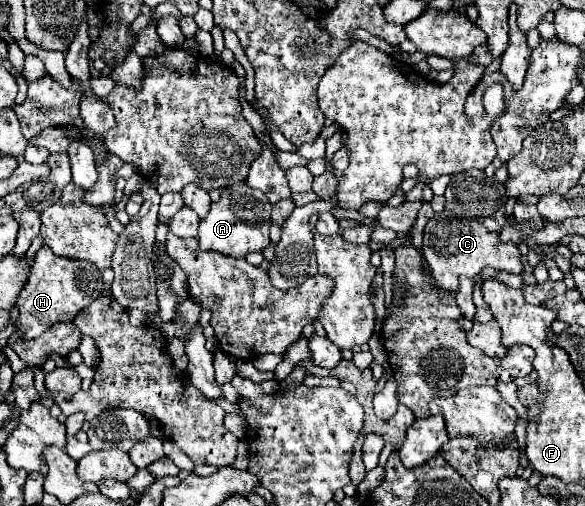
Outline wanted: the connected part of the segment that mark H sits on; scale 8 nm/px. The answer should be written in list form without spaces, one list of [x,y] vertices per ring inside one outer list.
[[[41,247],[35,255],[35,263],[31,267],[29,281],[25,283],[19,295],[19,321],[17,333],[21,337],[39,337],[47,327],[57,321],[71,321],[83,307],[95,301],[103,293],[103,277],[93,263],[77,261],[77,259],[61,259]]]

